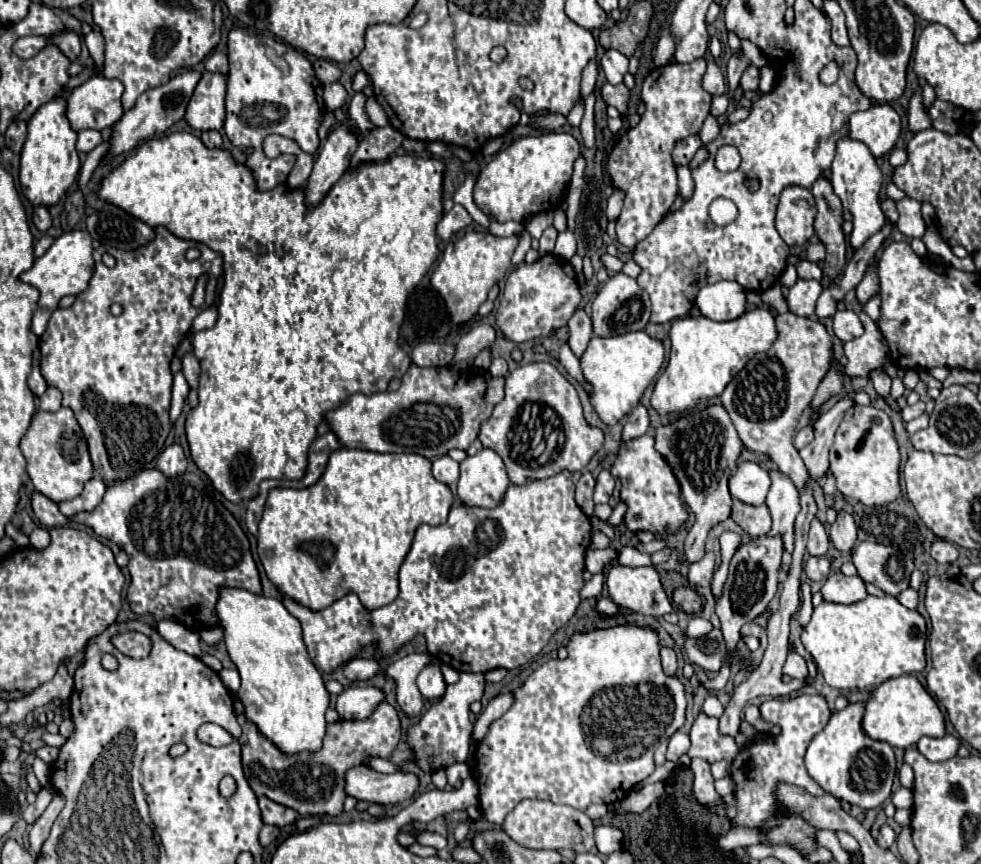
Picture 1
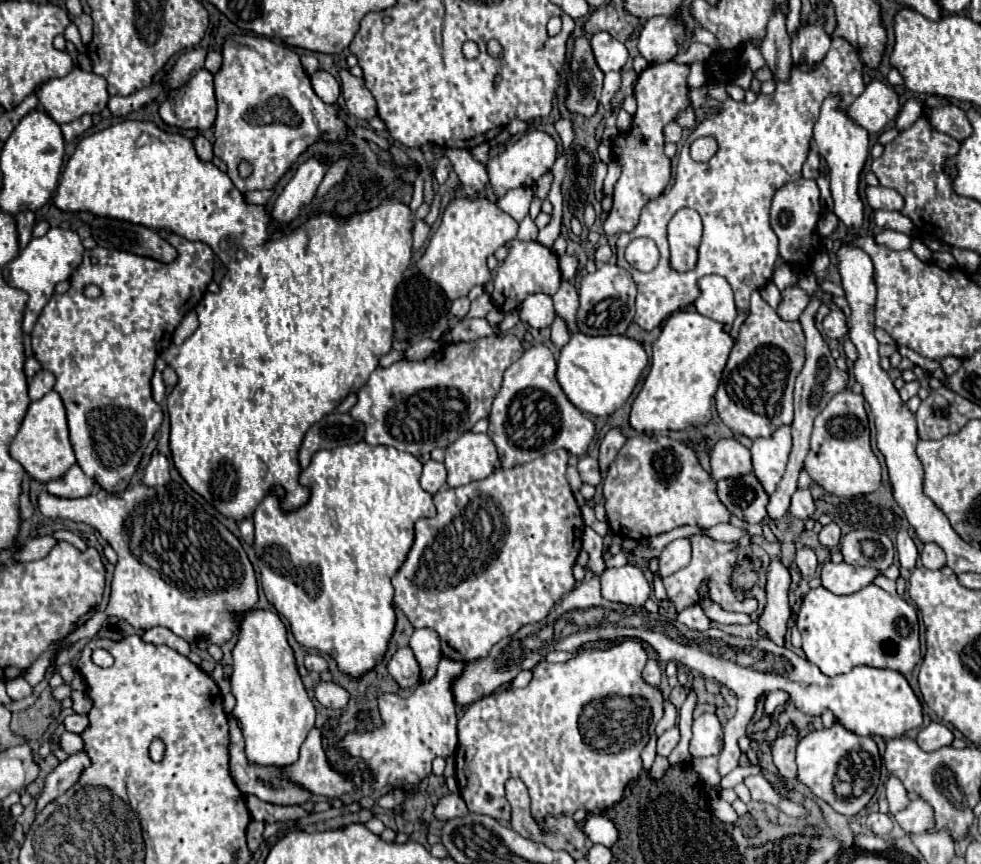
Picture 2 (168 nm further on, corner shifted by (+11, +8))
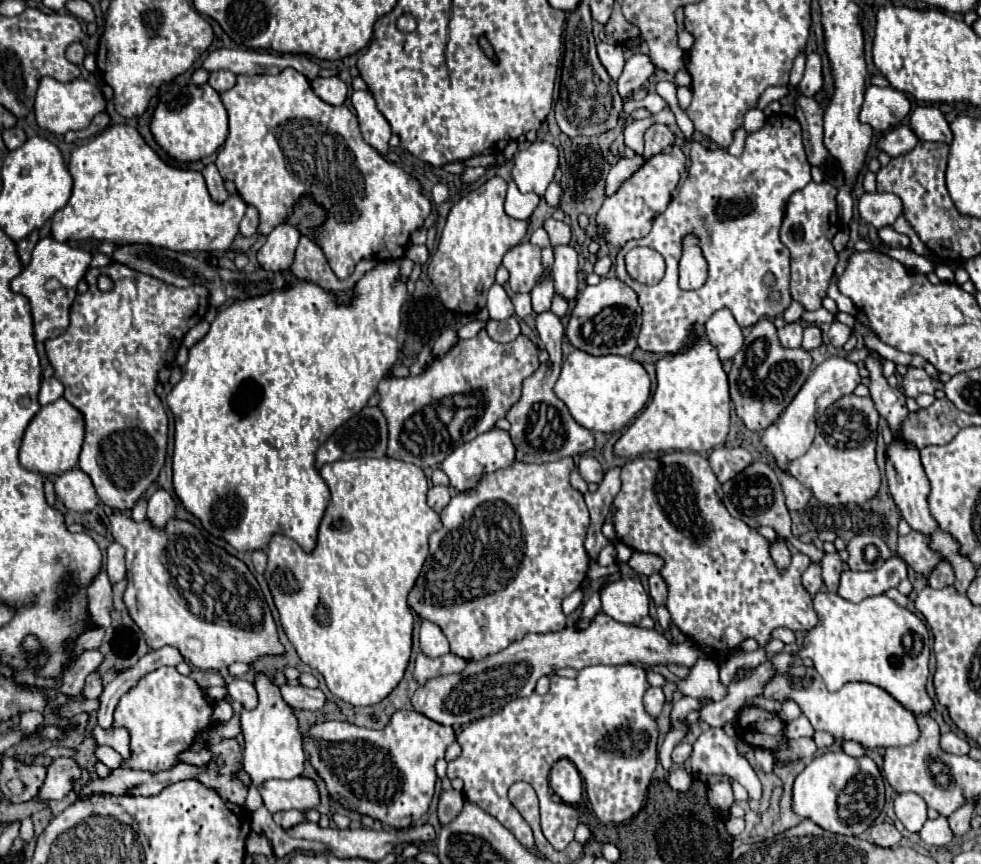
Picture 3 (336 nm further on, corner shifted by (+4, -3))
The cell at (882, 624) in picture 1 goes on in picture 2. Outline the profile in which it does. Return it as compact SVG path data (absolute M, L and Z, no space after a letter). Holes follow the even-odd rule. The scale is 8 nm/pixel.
M874 584L848 596L832 594L822 586L810 590L802 598L796 624L808 662L818 666L826 676L850 672L854 666L892 668L908 674L922 656L916 608Z

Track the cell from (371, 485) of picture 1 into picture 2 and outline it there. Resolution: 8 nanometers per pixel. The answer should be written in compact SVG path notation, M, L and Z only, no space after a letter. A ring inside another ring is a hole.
M356 442L334 450L320 450L300 474L300 484L310 490L310 498L304 506L284 510L282 500L286 492L276 484L252 514L256 528L254 552L268 602L278 614L290 620L292 634L302 646L330 654L336 658L340 670L354 678L372 670L376 662L382 660L396 624L390 578L402 566L412 546L414 522L422 516L436 514L432 494L420 486L420 474L420 460L392 446Z

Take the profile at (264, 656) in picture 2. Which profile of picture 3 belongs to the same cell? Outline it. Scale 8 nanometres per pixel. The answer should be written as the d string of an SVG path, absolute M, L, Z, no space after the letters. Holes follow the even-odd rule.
M257 673L255 687L259 693L259 705L253 711L241 713L241 731L243 731L243 769L249 773L253 785L249 789L249 795L245 799L245 809L255 811L261 807L259 797L259 785L269 779L293 779L299 777L305 765L305 753L301 747L301 733L297 729L297 719L293 715L293 709L281 699L279 689L275 683L269 681L267 675Z

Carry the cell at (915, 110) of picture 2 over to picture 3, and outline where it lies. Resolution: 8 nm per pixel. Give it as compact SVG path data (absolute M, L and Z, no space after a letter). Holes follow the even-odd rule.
M897 125L877 139L877 149L885 151L889 157L899 157L909 153L917 145L915 133L907 125Z

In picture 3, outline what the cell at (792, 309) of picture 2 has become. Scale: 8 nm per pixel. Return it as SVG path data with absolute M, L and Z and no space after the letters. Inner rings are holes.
M789 323L785 325L783 329L779 329L779 343L787 349L795 349L801 345L801 339L803 339L803 327L801 323Z

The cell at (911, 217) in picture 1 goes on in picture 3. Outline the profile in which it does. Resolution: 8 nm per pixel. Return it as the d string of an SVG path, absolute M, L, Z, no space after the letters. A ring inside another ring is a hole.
M865 193L859 199L859 215L863 221L881 229L893 225L895 219L903 213L901 199L891 193Z

